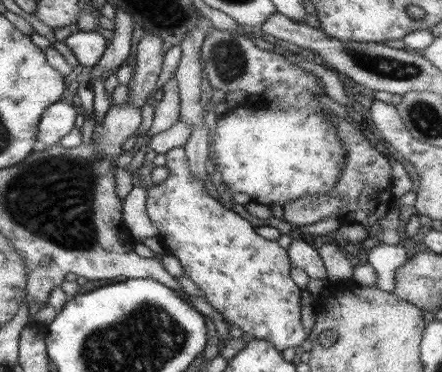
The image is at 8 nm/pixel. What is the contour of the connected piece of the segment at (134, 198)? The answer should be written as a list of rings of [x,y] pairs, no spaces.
[[[134,186],[123,200],[121,219],[127,232],[136,242],[143,241],[144,237],[157,237],[156,228],[147,216],[145,201],[145,189]]]

